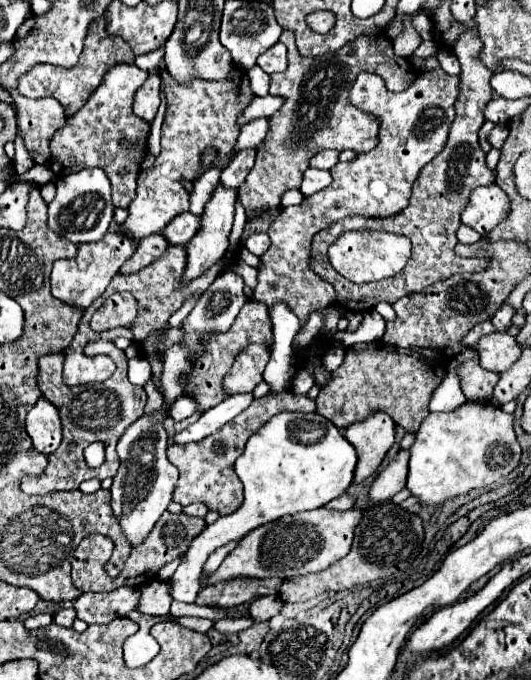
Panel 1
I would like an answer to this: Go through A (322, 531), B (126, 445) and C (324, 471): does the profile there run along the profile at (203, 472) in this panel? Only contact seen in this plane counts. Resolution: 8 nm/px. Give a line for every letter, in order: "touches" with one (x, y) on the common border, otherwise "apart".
A: apart
B: touches (176, 469)
C: touches (244, 450)

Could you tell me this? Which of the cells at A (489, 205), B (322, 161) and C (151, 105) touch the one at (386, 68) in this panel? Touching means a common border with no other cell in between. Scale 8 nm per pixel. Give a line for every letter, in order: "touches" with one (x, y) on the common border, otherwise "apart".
A: apart
B: touches (320, 151)
C: apart

